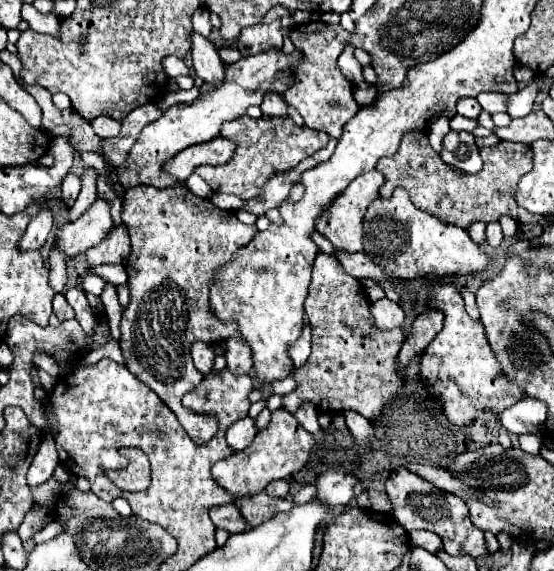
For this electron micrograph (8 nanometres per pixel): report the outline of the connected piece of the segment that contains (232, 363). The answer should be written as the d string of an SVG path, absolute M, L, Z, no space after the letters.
M230 337L226 341L226 369L234 375L250 373L252 369L252 353L248 353L248 347L244 341L238 341L238 337Z

